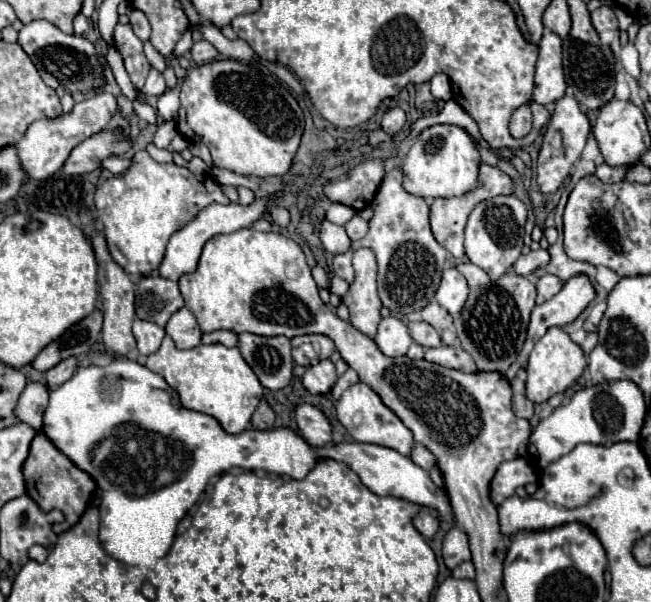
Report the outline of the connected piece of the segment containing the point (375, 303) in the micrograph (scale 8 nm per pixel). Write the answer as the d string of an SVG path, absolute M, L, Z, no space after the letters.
M360 248L353 254L352 265L355 279L343 301L349 307L349 321L367 337L377 335L377 325L381 321L381 301L377 295L377 261L368 248Z

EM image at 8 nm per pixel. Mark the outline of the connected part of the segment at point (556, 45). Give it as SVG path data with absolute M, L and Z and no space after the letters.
M545 29L539 43L539 61L533 89L535 103L547 105L565 95L567 84L563 75L562 46L559 35Z

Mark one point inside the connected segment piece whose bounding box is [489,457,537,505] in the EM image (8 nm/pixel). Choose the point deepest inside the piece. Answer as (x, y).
(511, 474)

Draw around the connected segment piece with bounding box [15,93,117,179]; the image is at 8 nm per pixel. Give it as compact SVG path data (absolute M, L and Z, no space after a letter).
M99 93L99 95L91 95L85 101L77 103L71 113L61 113L59 117L39 119L39 121L31 123L31 127L25 131L23 139L15 145L19 151L19 159L23 163L23 169L33 179L47 179L49 175L57 173L65 165L69 153L79 143L89 139L91 135L103 131L115 113L117 113L115 97L109 93Z

